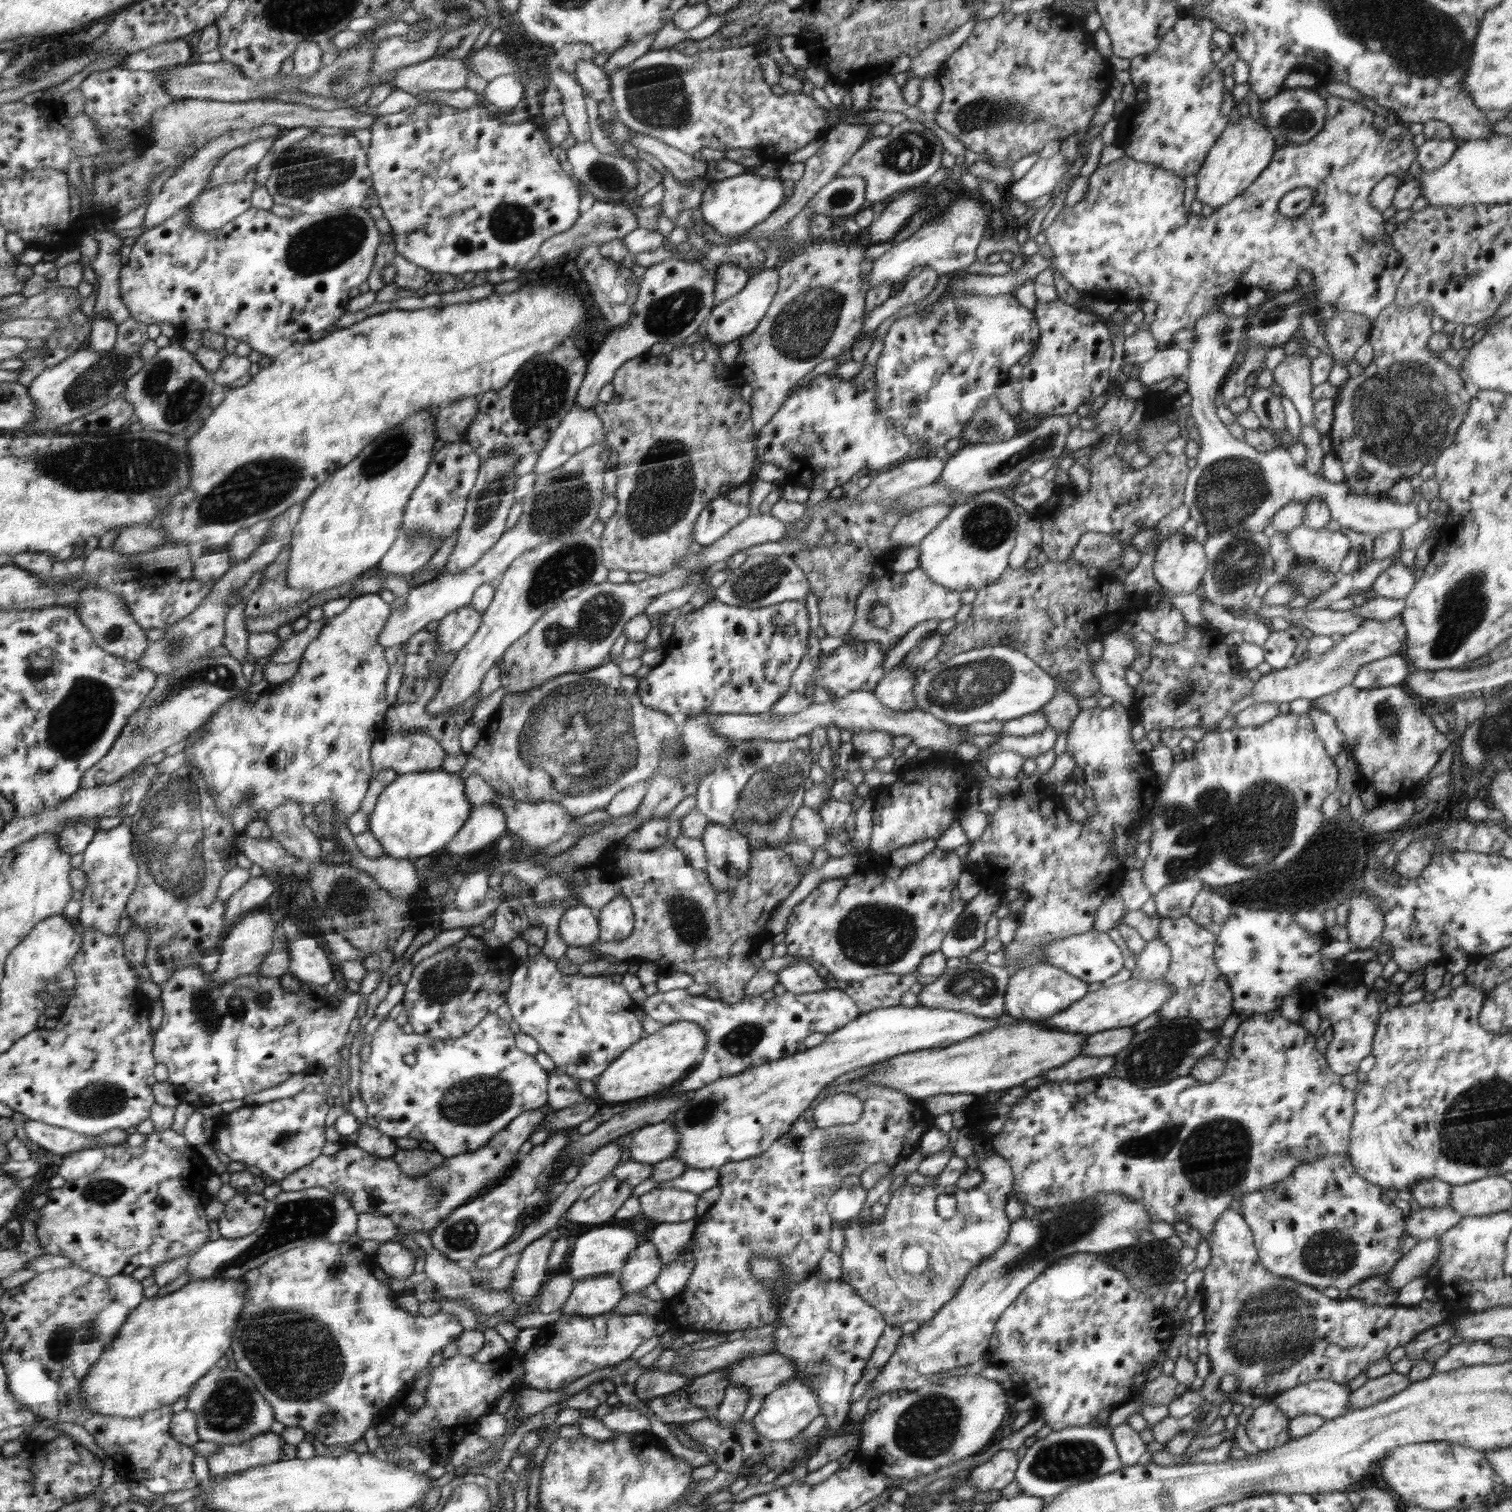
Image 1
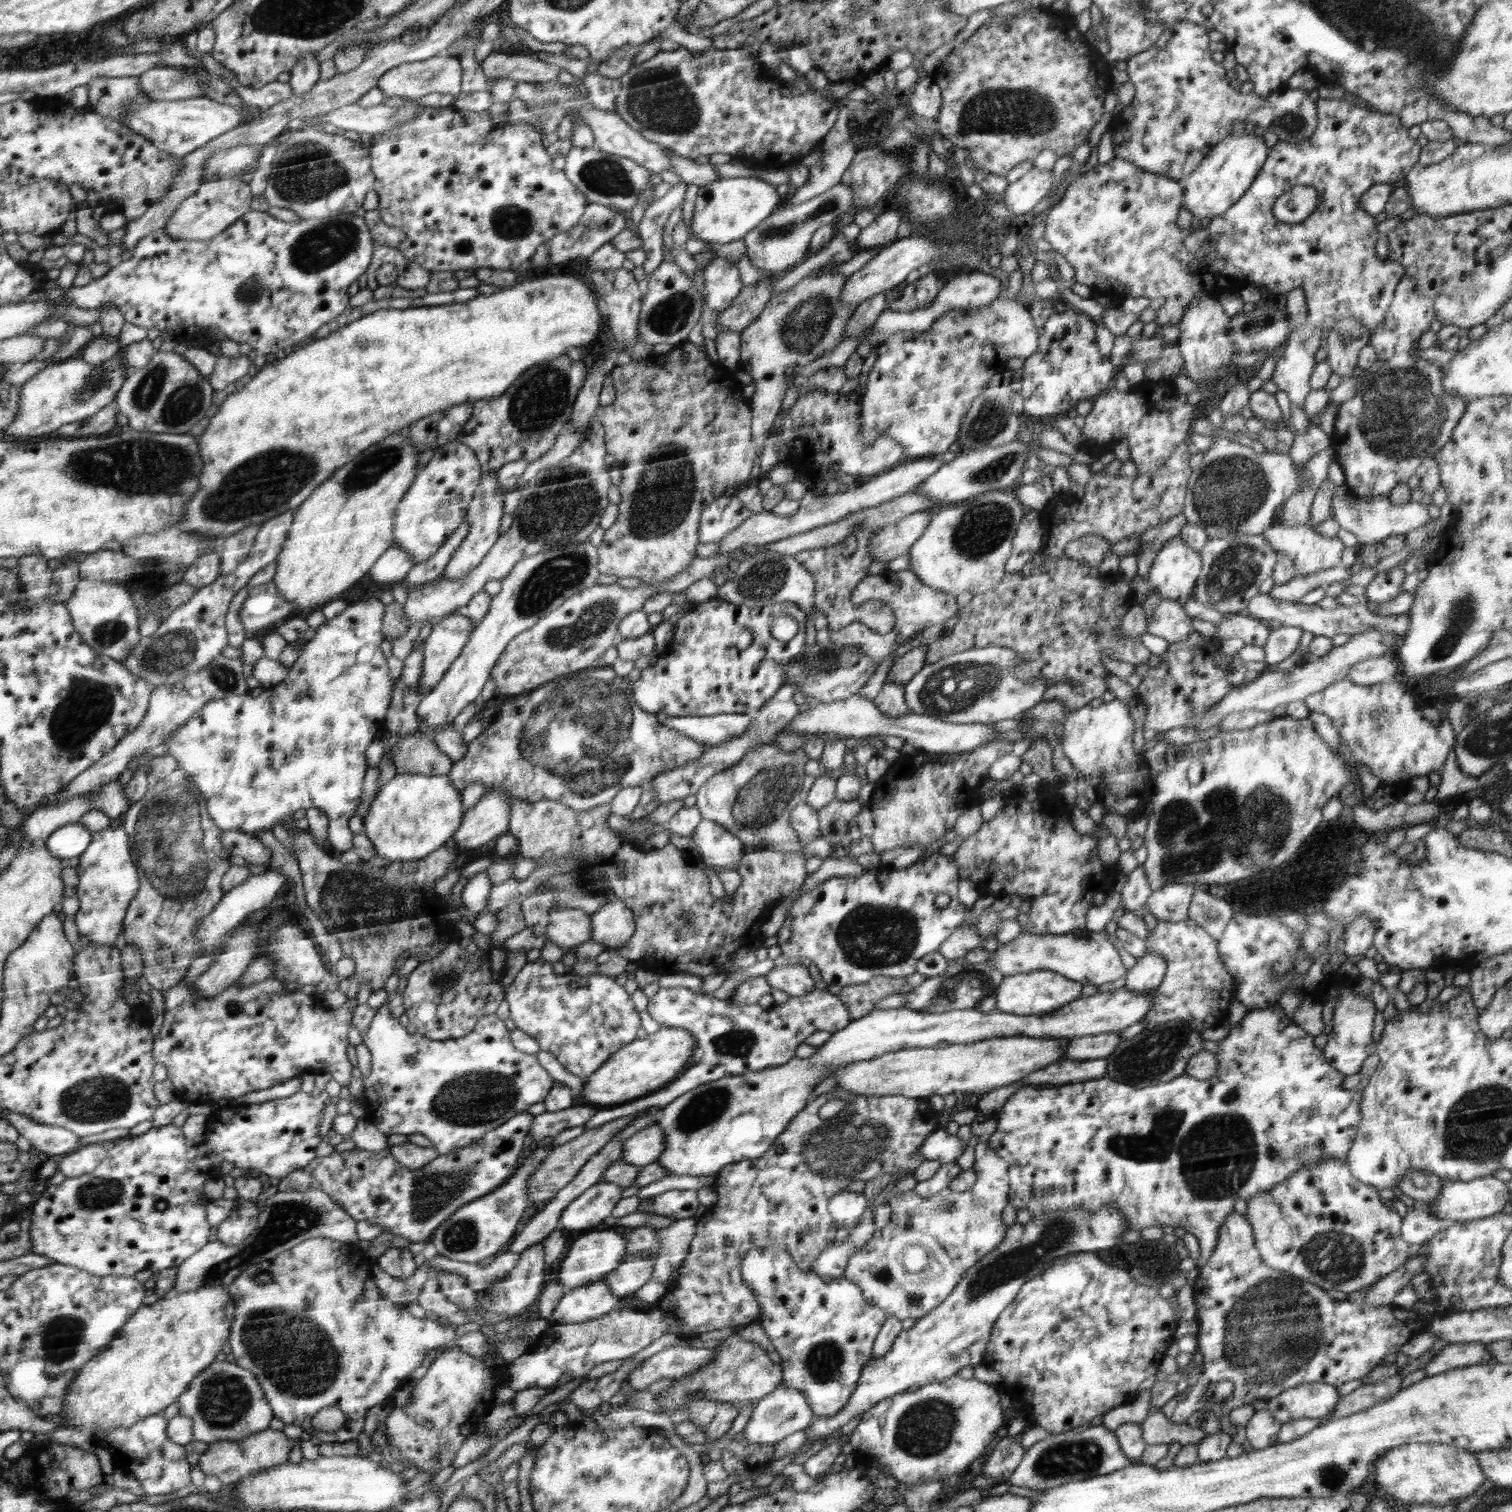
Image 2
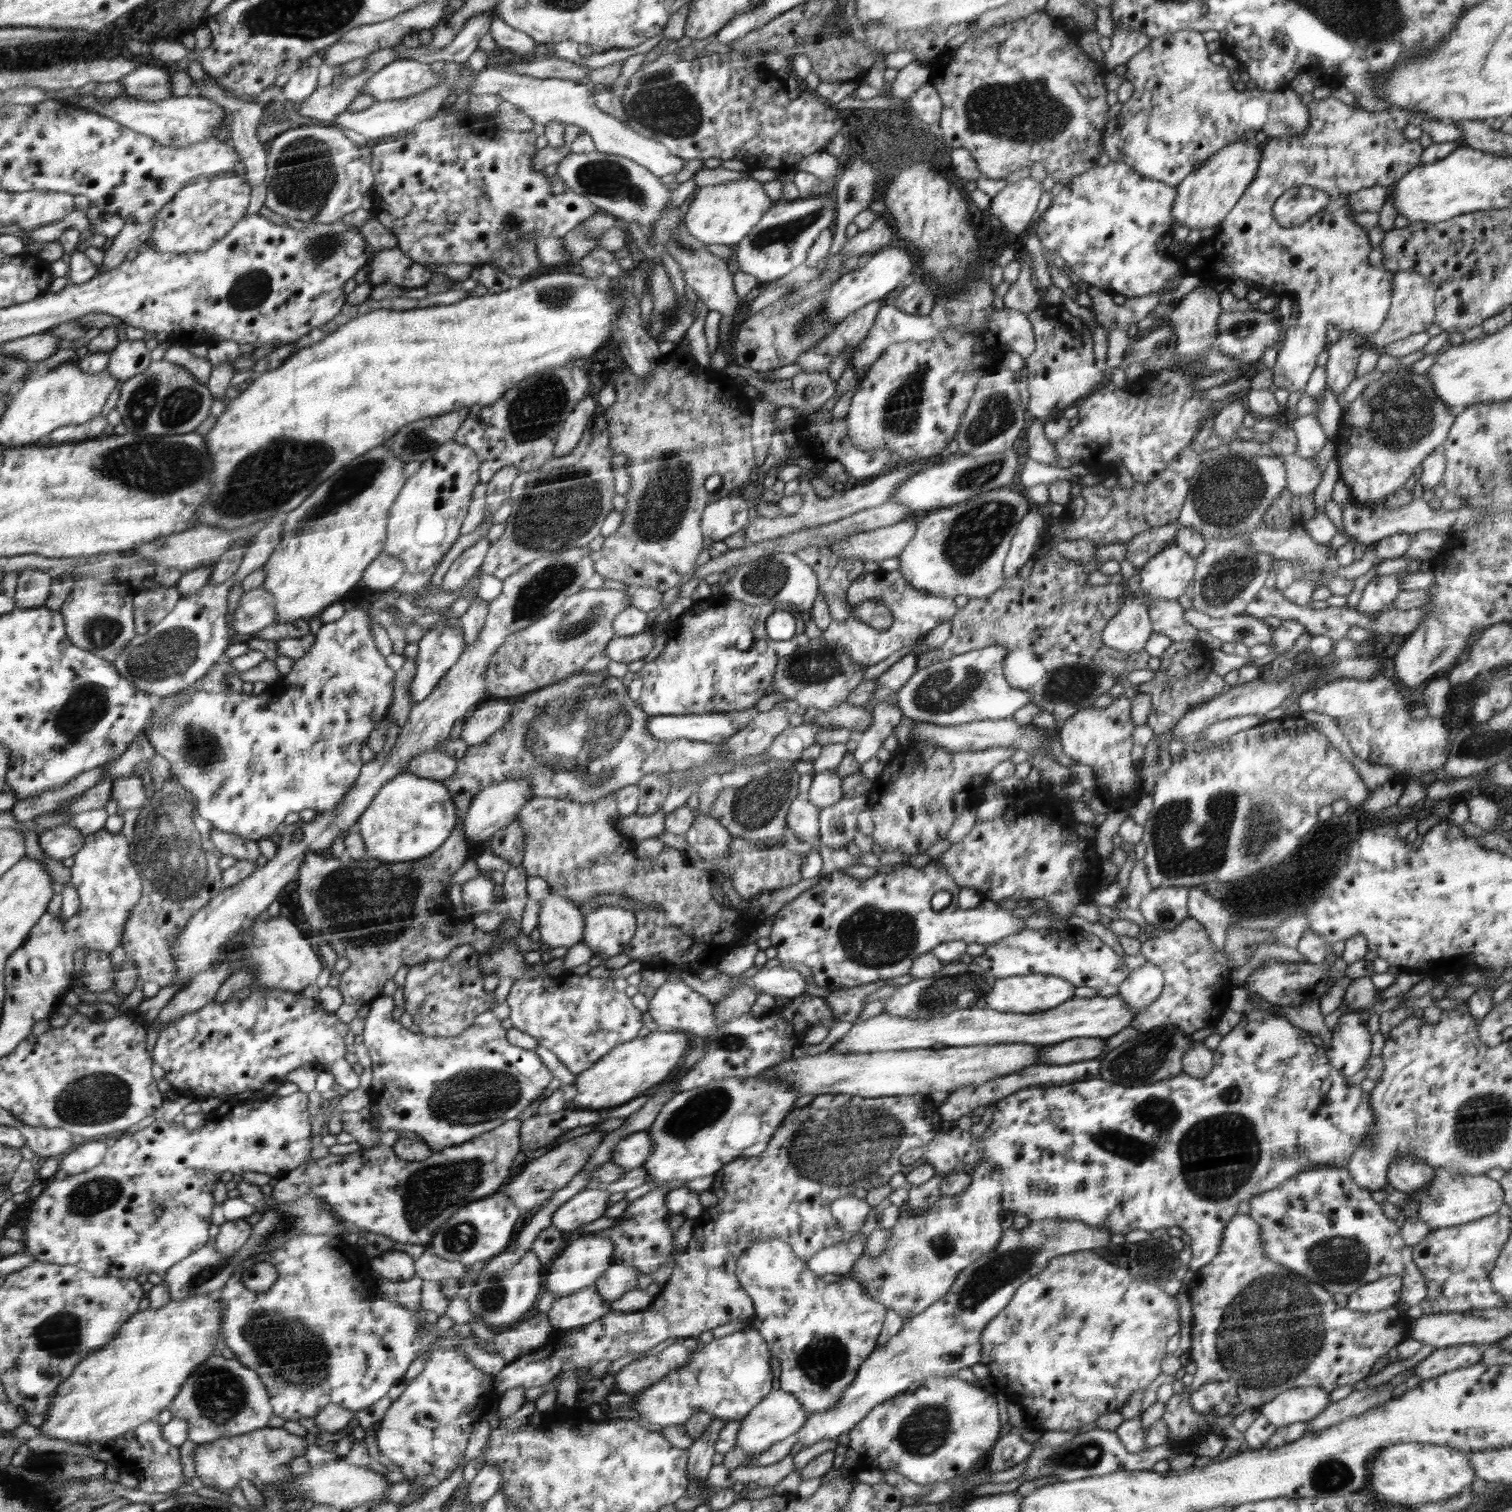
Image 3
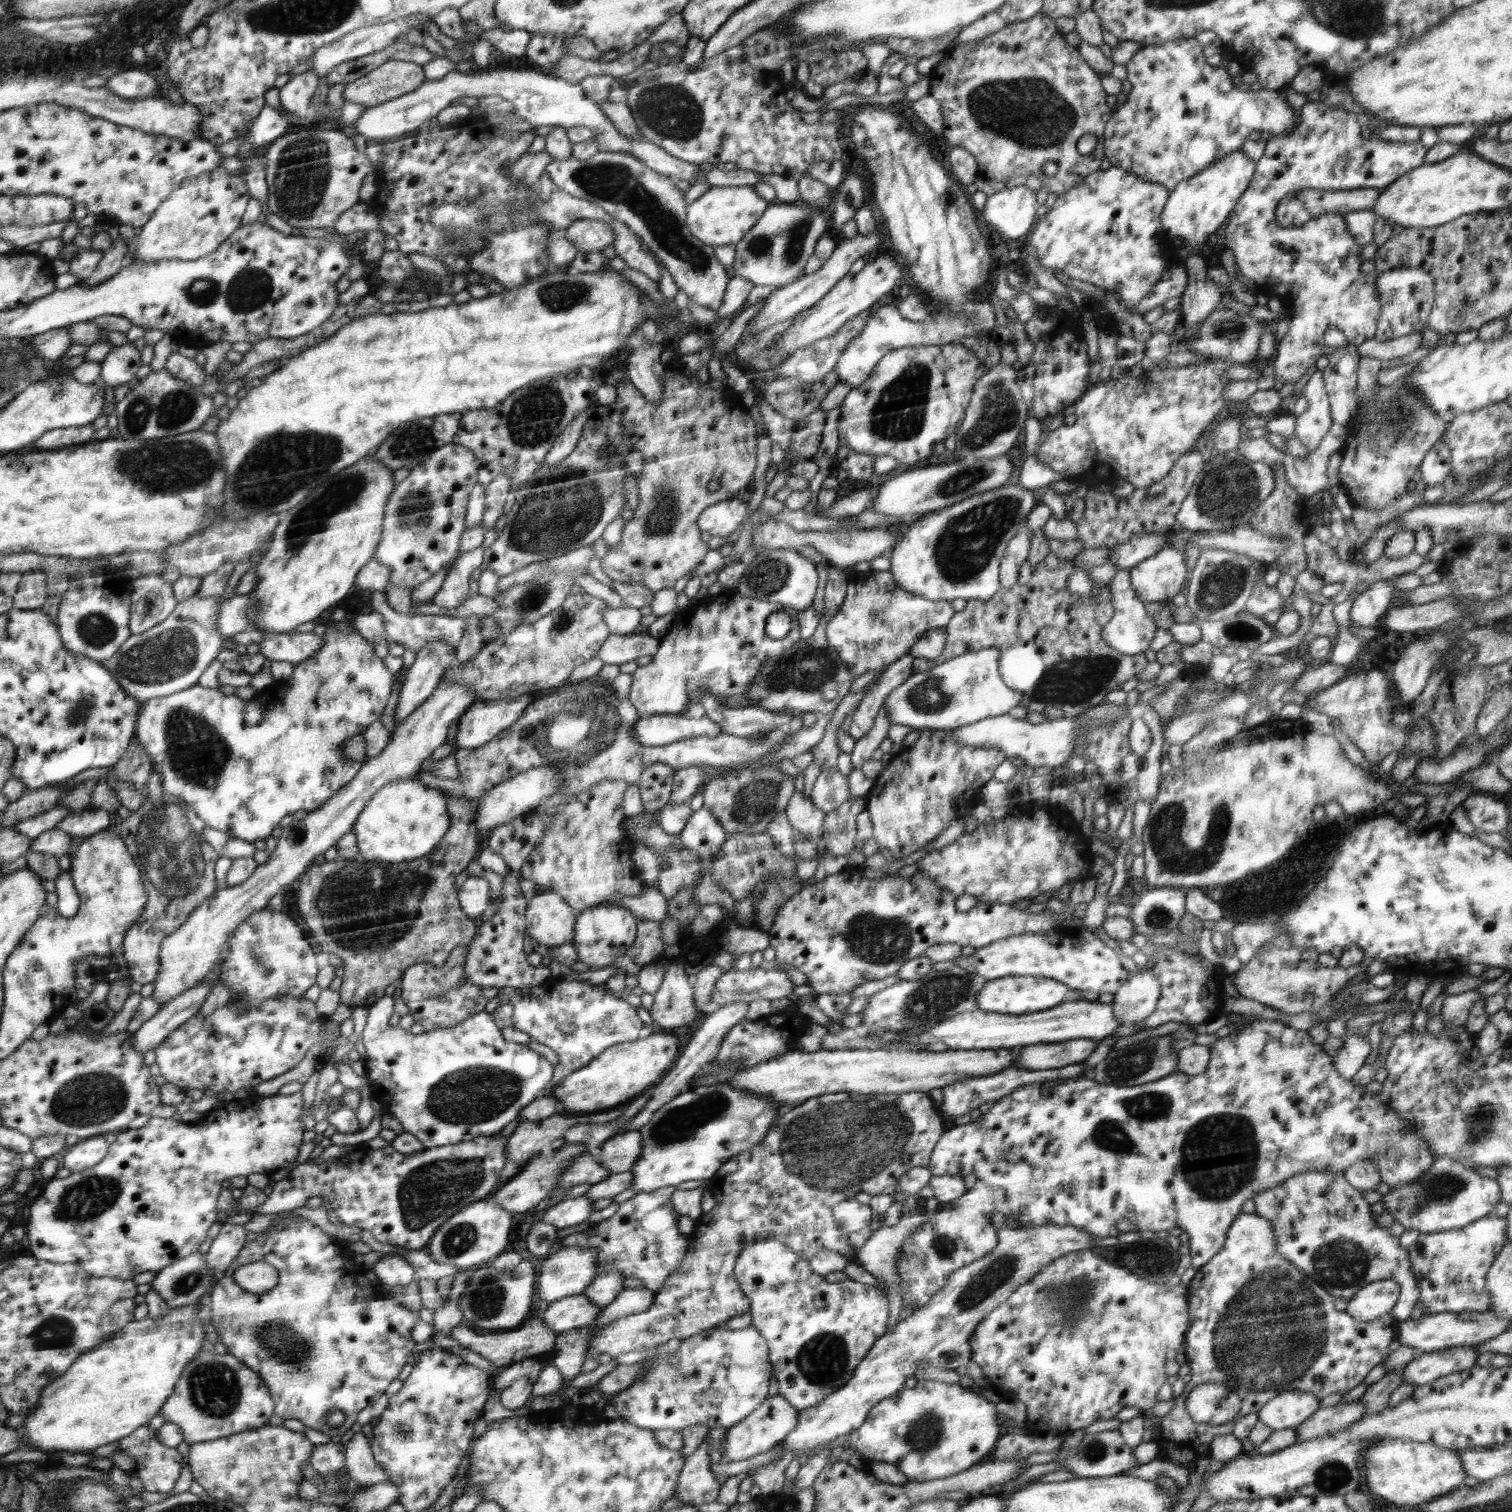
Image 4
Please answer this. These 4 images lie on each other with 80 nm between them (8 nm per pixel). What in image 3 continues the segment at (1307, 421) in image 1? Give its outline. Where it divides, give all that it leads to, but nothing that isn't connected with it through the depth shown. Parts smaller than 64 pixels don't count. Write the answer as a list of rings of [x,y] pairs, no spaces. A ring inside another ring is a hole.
[[[1328,97],[1321,100],[1312,100],[1307,104],[1307,109],[1309,112],[1309,127],[1307,131],[1300,136],[1290,137],[1271,137],[1267,144],[1264,146],[1262,151],[1262,158],[1260,159],[1260,164],[1258,167],[1258,172],[1254,180],[1246,187],[1244,194],[1240,197],[1240,200],[1233,206],[1230,213],[1224,217],[1224,220],[1220,221],[1217,226],[1212,226],[1214,234],[1207,240],[1196,239],[1193,236],[1190,239],[1186,239],[1184,242],[1179,242],[1174,240],[1172,227],[1172,205],[1174,199],[1177,195],[1176,186],[1170,186],[1165,182],[1160,182],[1159,180],[1150,180],[1138,171],[1134,172],[1134,169],[1122,161],[1111,161],[1106,166],[1096,166],[1087,170],[1084,174],[1072,178],[1071,181],[1065,185],[1063,190],[1054,197],[1054,201],[1051,202],[1050,208],[1046,212],[1039,215],[1037,219],[1037,228],[1035,233],[1039,238],[1039,243],[1042,247],[1046,248],[1048,252],[1052,253],[1052,256],[1060,263],[1067,264],[1069,266],[1075,281],[1083,281],[1090,284],[1091,287],[1098,287],[1100,290],[1104,290],[1106,293],[1112,295],[1122,294],[1126,299],[1134,297],[1145,297],[1146,295],[1152,293],[1162,294],[1164,289],[1167,288],[1167,284],[1175,281],[1176,279],[1182,280],[1185,276],[1197,275],[1200,277],[1207,277],[1215,281],[1226,282],[1227,286],[1229,283],[1229,274],[1235,274],[1239,276],[1245,283],[1252,288],[1270,288],[1270,292],[1276,292],[1278,297],[1288,296],[1295,297],[1298,301],[1298,317],[1296,323],[1286,329],[1282,334],[1282,339],[1279,343],[1279,351],[1277,354],[1277,359],[1275,365],[1272,367],[1272,372],[1274,372],[1273,384],[1278,386],[1278,388],[1285,388],[1290,393],[1296,392],[1296,390],[1301,390],[1301,394],[1304,392],[1304,388],[1308,379],[1310,378],[1311,372],[1317,367],[1316,358],[1322,351],[1326,349],[1325,342],[1325,332],[1326,326],[1328,324],[1333,324],[1336,329],[1339,330],[1353,330],[1357,332],[1360,336],[1370,340],[1371,336],[1377,333],[1380,325],[1384,322],[1386,318],[1388,309],[1391,305],[1390,295],[1391,295],[1391,282],[1393,281],[1394,275],[1397,273],[1396,270],[1386,270],[1383,266],[1372,266],[1369,264],[1368,254],[1373,250],[1370,245],[1370,239],[1368,239],[1368,231],[1362,229],[1358,223],[1355,222],[1356,213],[1348,209],[1346,204],[1347,196],[1352,193],[1361,191],[1363,188],[1370,188],[1374,185],[1380,186],[1394,186],[1407,172],[1410,172],[1412,168],[1416,168],[1418,164],[1421,164],[1421,154],[1423,151],[1422,145],[1420,145],[1419,139],[1408,140],[1402,134],[1402,129],[1396,120],[1390,115],[1390,110],[1380,111],[1380,112],[1370,112],[1366,109],[1360,108],[1359,106],[1352,107],[1346,105],[1345,103]],[[1300,185],[1306,185],[1314,188],[1319,188],[1324,192],[1328,193],[1331,198],[1329,205],[1322,209],[1321,212],[1316,213],[1314,217],[1311,217],[1304,224],[1299,224],[1296,227],[1284,227],[1278,224],[1272,215],[1272,206],[1274,201],[1284,194],[1287,190],[1291,188],[1298,187]],[[1215,262],[1215,269],[1208,269],[1206,267],[1207,263]]]

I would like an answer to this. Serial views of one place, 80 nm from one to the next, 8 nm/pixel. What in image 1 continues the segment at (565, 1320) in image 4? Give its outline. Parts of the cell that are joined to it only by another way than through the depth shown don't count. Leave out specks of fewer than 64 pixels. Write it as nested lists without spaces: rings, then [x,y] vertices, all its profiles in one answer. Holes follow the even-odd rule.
[[[618,1272],[587,1276],[575,1283],[561,1309],[564,1315],[602,1315],[604,1312],[612,1311],[624,1294]]]

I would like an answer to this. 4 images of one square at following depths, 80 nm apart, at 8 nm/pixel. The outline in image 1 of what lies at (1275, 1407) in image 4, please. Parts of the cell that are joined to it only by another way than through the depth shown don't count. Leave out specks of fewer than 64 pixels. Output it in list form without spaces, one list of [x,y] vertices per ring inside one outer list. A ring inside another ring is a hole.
[[[1316,1380],[1307,1384],[1302,1384],[1295,1388],[1290,1388],[1280,1395],[1272,1398],[1274,1405],[1280,1409],[1282,1415],[1286,1414],[1290,1419],[1302,1415],[1318,1415],[1326,1421],[1336,1419],[1348,1413],[1348,1400],[1350,1400],[1352,1389],[1348,1386],[1330,1380]]]

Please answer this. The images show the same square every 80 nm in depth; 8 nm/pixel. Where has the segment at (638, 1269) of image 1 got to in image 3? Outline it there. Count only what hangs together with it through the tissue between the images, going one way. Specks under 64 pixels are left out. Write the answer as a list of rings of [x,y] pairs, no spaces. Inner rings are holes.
[[[616,1264],[608,1267],[595,1282],[596,1292],[604,1300],[616,1300],[625,1292],[638,1288],[636,1279],[641,1275],[629,1264]]]

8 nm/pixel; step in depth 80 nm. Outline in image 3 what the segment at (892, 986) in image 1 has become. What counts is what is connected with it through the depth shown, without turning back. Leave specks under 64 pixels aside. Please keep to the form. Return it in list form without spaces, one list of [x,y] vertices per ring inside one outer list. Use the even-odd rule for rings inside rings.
[[[876,980],[863,984],[860,986],[854,986],[852,988],[831,991],[831,993],[825,997],[825,1001],[831,1006],[831,1012],[839,1018],[841,1022],[854,1023],[859,1013],[864,1008],[865,998],[872,994],[872,992],[882,988],[884,986],[884,980]]]

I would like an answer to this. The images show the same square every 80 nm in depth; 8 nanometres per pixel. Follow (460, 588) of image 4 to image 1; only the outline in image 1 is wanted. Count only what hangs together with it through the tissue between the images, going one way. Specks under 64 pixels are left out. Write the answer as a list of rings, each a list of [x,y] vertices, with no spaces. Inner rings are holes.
[[[508,451],[496,453],[496,455],[492,453],[492,457],[478,468],[475,486],[468,496],[464,520],[456,530],[459,536],[458,541],[452,555],[448,558],[445,573],[456,574],[476,564],[506,531],[506,518],[515,502],[515,486],[519,480],[514,477],[513,470],[518,460],[520,460],[518,455],[508,453]]]

